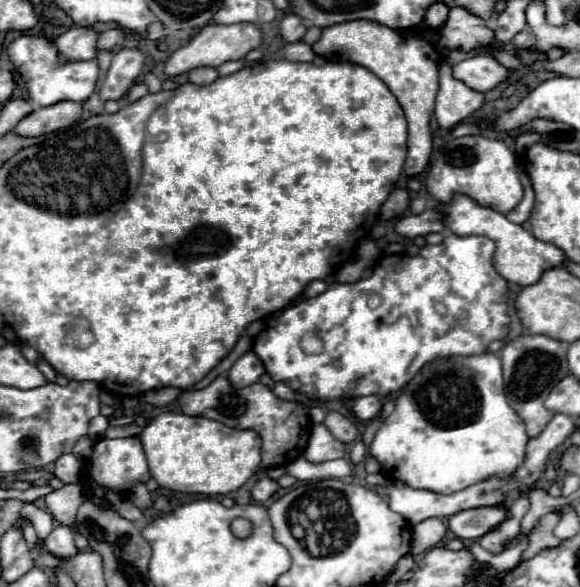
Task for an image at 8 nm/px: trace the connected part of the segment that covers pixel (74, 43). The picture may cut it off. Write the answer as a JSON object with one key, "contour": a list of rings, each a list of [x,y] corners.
{"contour":[[[72,27],[56,39],[62,61],[88,61],[96,57],[98,31],[94,27]]]}

